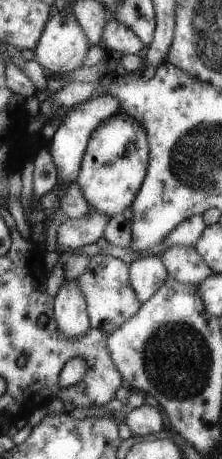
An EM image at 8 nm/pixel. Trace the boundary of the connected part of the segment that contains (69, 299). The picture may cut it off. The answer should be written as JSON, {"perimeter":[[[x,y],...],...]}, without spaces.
{"perimeter":[[[76,277],[64,280],[51,303],[54,321],[60,335],[66,335],[66,339],[72,341],[76,339],[76,335],[86,333],[90,324],[84,297],[76,285]]]}

